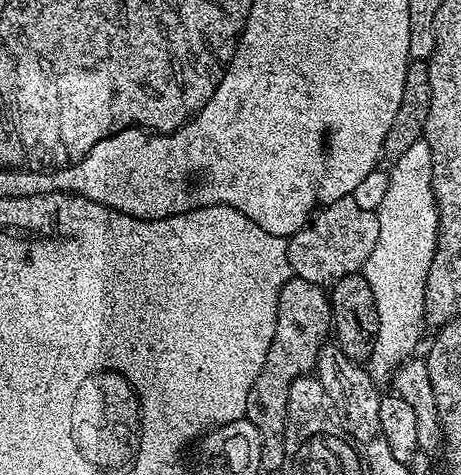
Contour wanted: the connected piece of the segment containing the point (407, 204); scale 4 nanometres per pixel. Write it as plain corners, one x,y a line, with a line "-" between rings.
426,139
413,141
390,164
388,188
377,214
377,245
373,245
361,274
373,289
379,322
369,371
375,377
387,377
414,352
411,350
418,345
425,328
425,281
439,236
439,210
431,184
431,154

